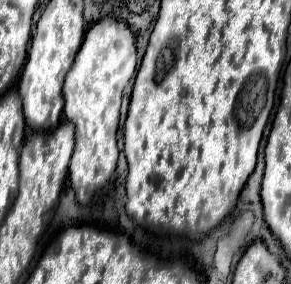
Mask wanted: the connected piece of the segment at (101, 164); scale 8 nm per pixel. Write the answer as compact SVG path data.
M104 17L98 23L94 23L86 39L76 55L76 63L66 75L64 81L64 115L70 119L76 127L76 147L74 155L70 159L70 185L76 191L78 203L88 203L92 195L106 185L106 181L112 177L116 171L116 161L118 161L118 147L116 147L116 131L118 131L118 115L120 115L120 103L122 103L122 93L126 83L132 79L138 63L138 53L136 53L136 41L134 33L130 27L114 17Z

